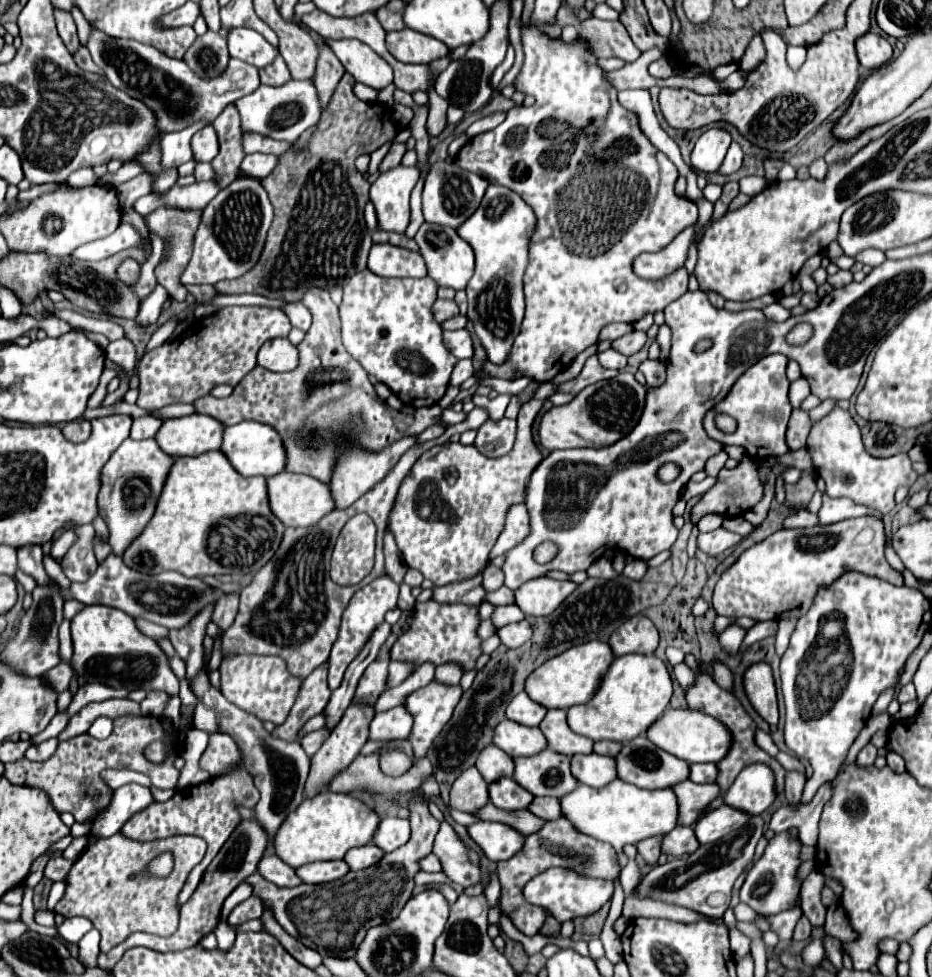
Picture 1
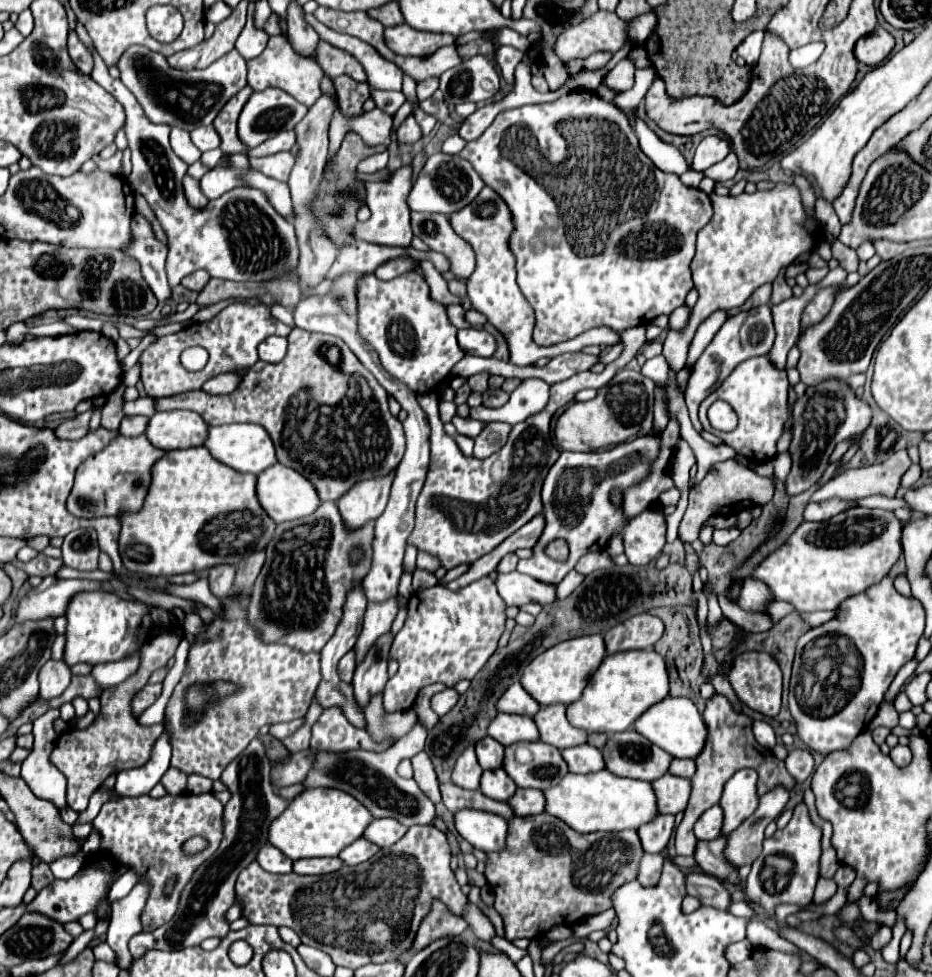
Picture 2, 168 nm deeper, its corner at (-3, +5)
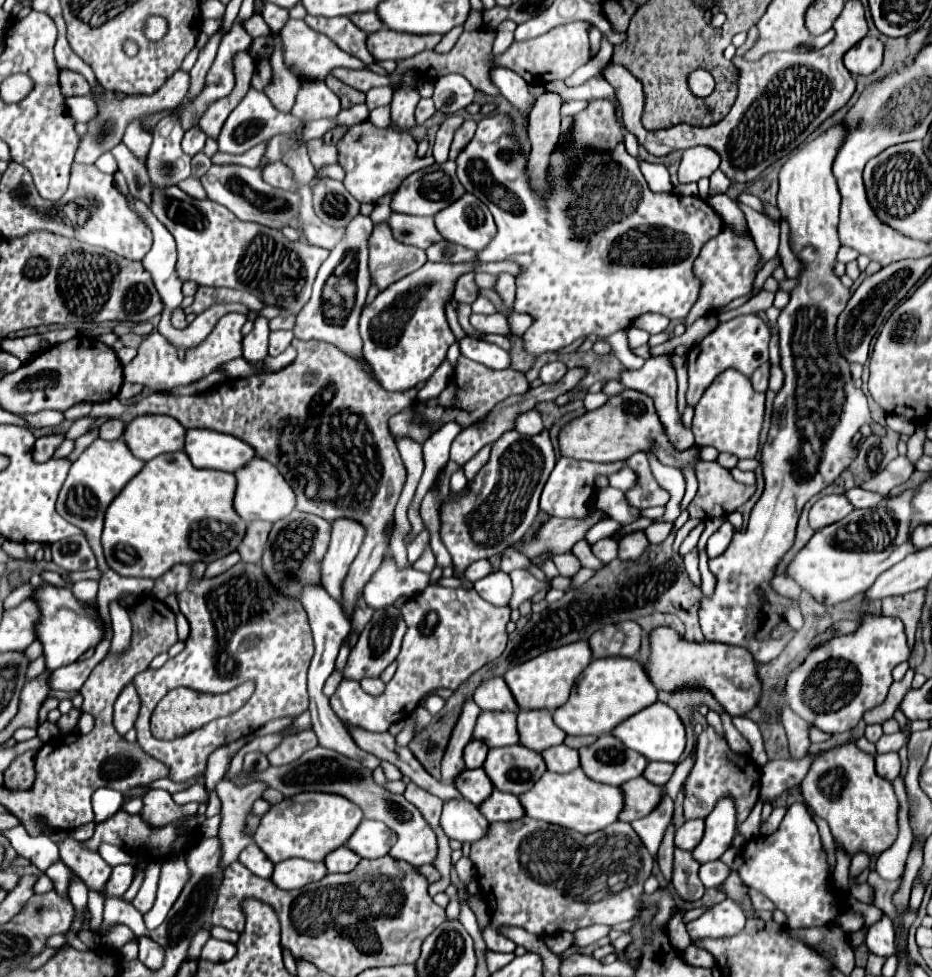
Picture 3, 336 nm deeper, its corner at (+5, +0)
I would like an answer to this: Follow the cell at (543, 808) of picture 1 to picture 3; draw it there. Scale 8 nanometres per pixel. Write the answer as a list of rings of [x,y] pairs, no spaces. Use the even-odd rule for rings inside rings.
[[[493,789],[489,799],[483,801],[483,805],[479,805],[479,811],[489,823],[513,821],[513,819],[521,819],[525,815],[525,811],[523,811],[523,807],[515,795],[501,793],[497,789]]]

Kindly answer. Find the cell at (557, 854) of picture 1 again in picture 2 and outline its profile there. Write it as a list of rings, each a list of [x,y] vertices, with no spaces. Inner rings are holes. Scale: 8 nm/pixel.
[[[547,812],[537,816],[511,818],[507,846],[501,852],[489,854],[485,868],[485,878],[495,892],[495,910],[503,916],[505,922],[507,940],[539,938],[555,924],[577,924],[591,914],[607,910],[611,906],[613,890],[629,880],[635,880],[641,854],[643,848],[635,830],[611,834],[579,834]]]

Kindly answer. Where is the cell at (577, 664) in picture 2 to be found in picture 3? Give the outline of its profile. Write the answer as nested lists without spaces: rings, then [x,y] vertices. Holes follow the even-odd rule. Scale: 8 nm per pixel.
[[[587,641],[569,643],[551,651],[545,651],[543,655],[519,663],[511,667],[503,677],[517,701],[519,709],[557,709],[569,699],[569,691],[577,679],[577,675],[589,665],[591,661],[591,649],[587,647]]]

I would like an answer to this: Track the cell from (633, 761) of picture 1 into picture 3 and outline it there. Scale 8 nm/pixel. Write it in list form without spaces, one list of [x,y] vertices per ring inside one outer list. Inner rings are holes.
[[[601,735],[593,745],[579,751],[579,763],[589,779],[607,785],[621,785],[639,777],[647,759],[637,751],[623,747],[613,735]]]

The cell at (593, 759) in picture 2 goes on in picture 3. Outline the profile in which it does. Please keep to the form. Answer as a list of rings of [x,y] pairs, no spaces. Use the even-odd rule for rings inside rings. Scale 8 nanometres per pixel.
[[[565,745],[549,747],[547,751],[541,751],[541,755],[543,755],[543,761],[547,763],[547,771],[553,771],[553,773],[565,773],[579,767],[579,753]]]

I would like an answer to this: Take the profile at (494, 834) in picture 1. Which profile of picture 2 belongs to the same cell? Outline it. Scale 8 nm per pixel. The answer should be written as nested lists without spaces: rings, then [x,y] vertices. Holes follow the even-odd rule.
[[[461,810],[455,814],[457,832],[483,852],[503,850],[507,842],[507,820],[491,812]]]

